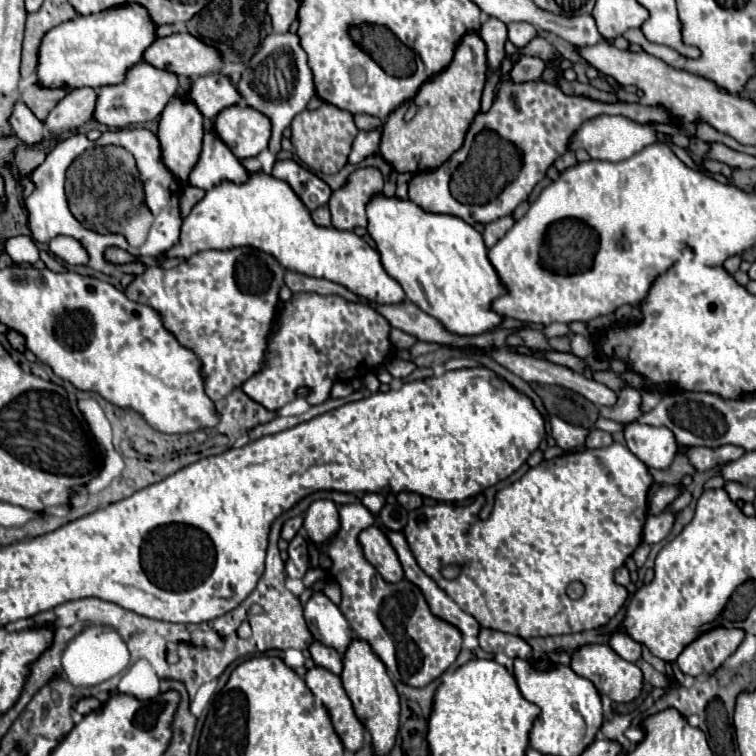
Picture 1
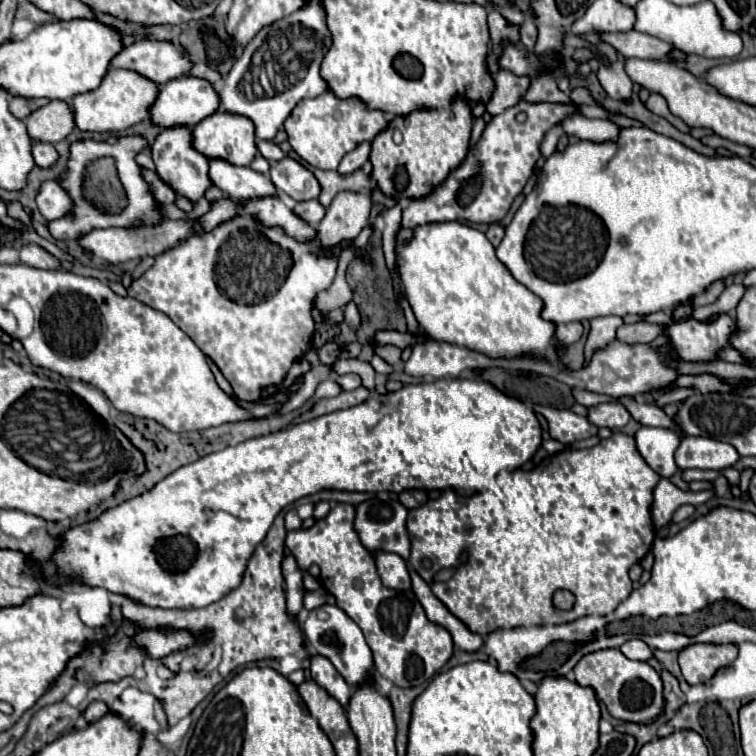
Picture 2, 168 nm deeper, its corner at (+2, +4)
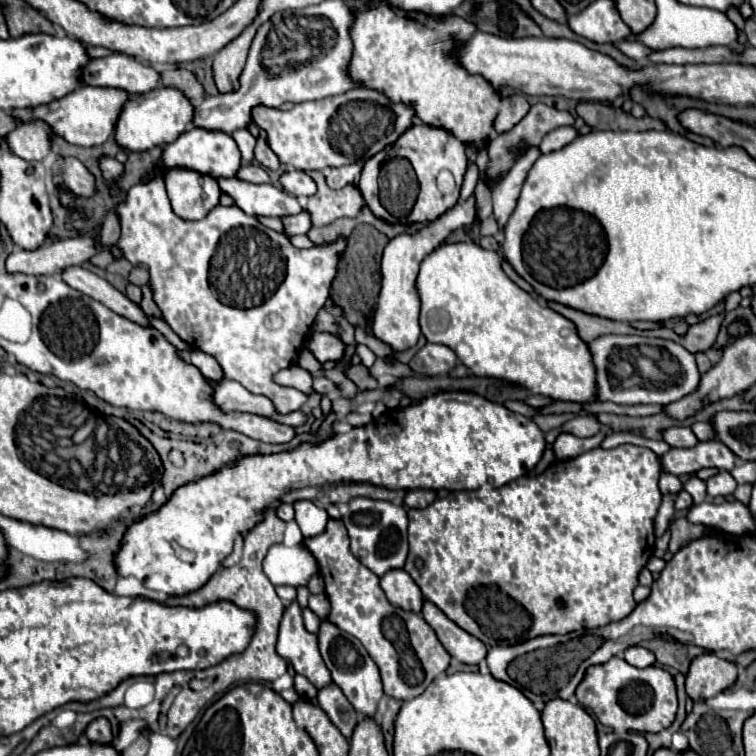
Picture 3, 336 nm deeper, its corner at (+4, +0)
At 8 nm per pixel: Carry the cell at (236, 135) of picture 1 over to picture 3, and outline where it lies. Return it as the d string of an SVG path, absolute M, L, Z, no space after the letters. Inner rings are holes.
M192 126L162 150L158 164L154 166L154 170L150 174L146 174L142 178L142 182L150 182L156 176L164 176L164 172L172 170L172 168L194 170L194 172L212 176L216 180L218 178L232 178L232 176L236 176L236 172L240 168L240 150L238 150L236 142L232 140L232 136L228 136L224 132L208 132L208 130Z

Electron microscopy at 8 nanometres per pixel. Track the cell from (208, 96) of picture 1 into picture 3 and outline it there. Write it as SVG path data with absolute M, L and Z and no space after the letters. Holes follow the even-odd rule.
M162 86L150 90L150 94L136 94L126 100L126 106L122 106L120 116L114 124L114 140L124 150L142 152L154 146L166 146L174 142L190 122L192 122L192 106L184 98L184 94L180 90Z

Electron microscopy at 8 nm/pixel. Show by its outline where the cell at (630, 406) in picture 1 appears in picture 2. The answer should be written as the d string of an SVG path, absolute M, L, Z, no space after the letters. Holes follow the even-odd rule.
M604 402L604 404L588 408L588 420L592 424L596 424L598 428L600 426L622 428L622 426L628 424L630 414L628 414L628 410L624 406L620 406L616 402Z

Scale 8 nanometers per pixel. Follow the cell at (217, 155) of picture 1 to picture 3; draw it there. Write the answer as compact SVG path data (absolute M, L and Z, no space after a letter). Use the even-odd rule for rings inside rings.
M236 176L234 178L220 178L218 180L222 192L230 194L236 200L236 206L240 206L250 216L290 216L302 212L302 206L298 204L296 196L286 194L284 190L272 186L272 184L250 184L242 182Z

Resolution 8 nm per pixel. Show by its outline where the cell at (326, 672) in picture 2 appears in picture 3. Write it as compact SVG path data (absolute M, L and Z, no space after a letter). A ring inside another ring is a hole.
M330 684L318 692L318 706L326 712L330 722L342 732L344 738L350 740L354 726L358 724L360 716L350 706L348 698L342 694L342 690L336 684Z

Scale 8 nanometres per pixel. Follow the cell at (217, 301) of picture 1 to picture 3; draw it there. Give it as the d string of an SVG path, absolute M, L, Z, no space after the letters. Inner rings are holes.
M160 176L152 182L132 186L116 210L122 222L122 236L116 246L128 262L148 266L154 302L170 328L184 342L214 356L224 370L224 378L240 382L254 394L268 396L282 414L298 410L308 396L295 388L278 386L272 378L278 370L292 366L304 348L312 322L330 294L330 284L346 240L340 238L332 244L298 250L284 234L266 228L254 216L238 210L238 206L216 206L200 222L182 220L172 212Z

